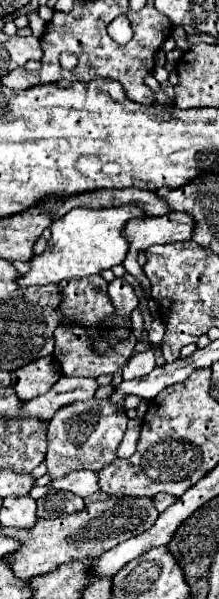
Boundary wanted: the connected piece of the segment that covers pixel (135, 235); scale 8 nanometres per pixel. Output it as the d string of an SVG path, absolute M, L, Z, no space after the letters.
M172 211L164 217L152 217L152 219L138 219L128 223L128 227L124 229L128 235L128 243L130 243L130 251L122 263L122 267L134 275L138 279L138 283L142 285L142 291L148 293L150 291L150 283L142 271L142 267L136 261L138 251L146 251L150 245L160 243L178 243L178 241L188 241L192 237L194 231L194 217L188 213L178 213Z

